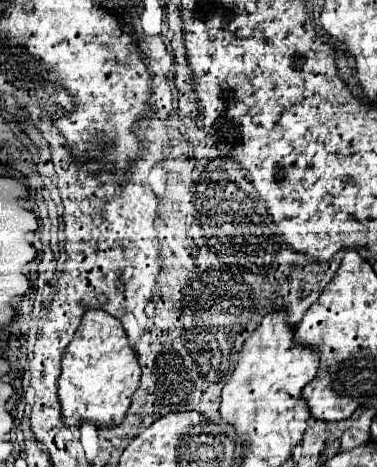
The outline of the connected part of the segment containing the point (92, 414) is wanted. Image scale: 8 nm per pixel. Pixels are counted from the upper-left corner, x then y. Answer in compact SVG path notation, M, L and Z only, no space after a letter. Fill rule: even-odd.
M90 308L62 354L62 374L58 378L58 396L62 404L62 418L68 426L92 422L98 428L112 428L122 422L130 406L132 394L140 384L140 364L136 352L128 344L126 330L120 320L106 310Z

